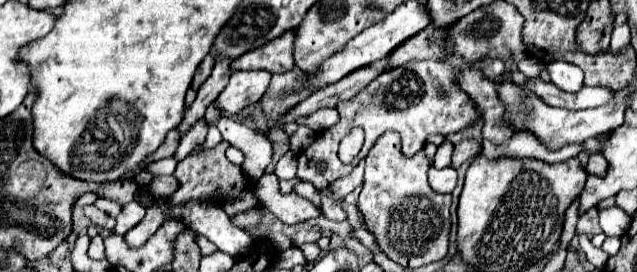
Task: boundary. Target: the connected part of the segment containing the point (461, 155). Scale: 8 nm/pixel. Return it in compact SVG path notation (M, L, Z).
M464 140L460 144L454 146L454 154L452 154L452 168L460 168L460 164L464 164L468 158L476 156L480 152L480 144L474 140Z

